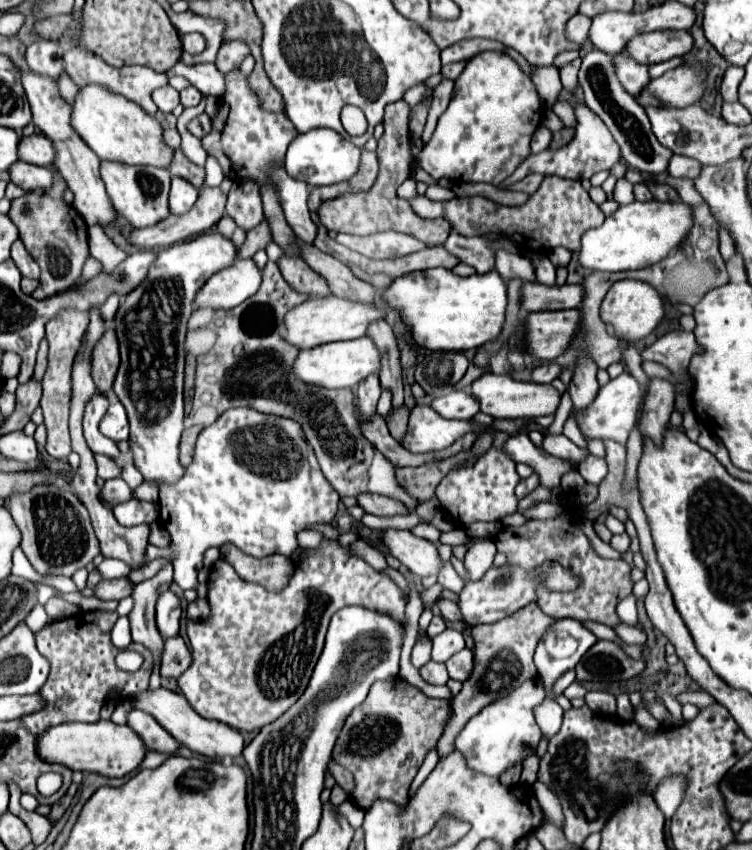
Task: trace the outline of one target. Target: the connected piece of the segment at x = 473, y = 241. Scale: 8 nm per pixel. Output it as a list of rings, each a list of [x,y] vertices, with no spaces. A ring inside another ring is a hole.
[[[455,230],[451,232],[451,236],[447,238],[447,242],[443,244],[443,248],[447,248],[447,252],[451,252],[453,256],[457,256],[463,264],[473,266],[479,274],[491,272],[495,268],[495,252],[497,250],[507,250],[517,254],[519,248],[515,242],[499,238],[499,240],[489,240],[485,236],[477,236],[477,238],[465,238],[461,234],[457,234]]]

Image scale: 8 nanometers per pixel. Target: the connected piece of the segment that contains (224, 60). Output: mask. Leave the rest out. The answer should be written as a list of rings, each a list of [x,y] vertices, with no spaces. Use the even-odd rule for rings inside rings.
[[[233,40],[233,42],[225,42],[221,48],[219,48],[219,54],[217,54],[217,68],[225,74],[225,72],[231,72],[235,70],[243,60],[245,56],[249,54],[249,46],[245,42],[239,42],[239,40]]]

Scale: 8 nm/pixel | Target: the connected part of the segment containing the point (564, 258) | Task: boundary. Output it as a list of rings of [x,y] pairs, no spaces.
[[[555,248],[555,250],[549,252],[549,260],[553,262],[555,268],[559,268],[559,266],[567,266],[569,260],[571,260],[571,252],[565,250],[565,248]]]

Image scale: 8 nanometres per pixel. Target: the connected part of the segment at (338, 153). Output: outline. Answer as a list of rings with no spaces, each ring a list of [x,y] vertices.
[[[315,128],[311,132],[299,134],[287,148],[285,154],[285,170],[291,178],[303,180],[309,186],[325,186],[325,184],[337,184],[343,180],[349,180],[357,168],[359,168],[359,156],[361,150],[345,140],[341,134],[337,134],[331,128]]]

